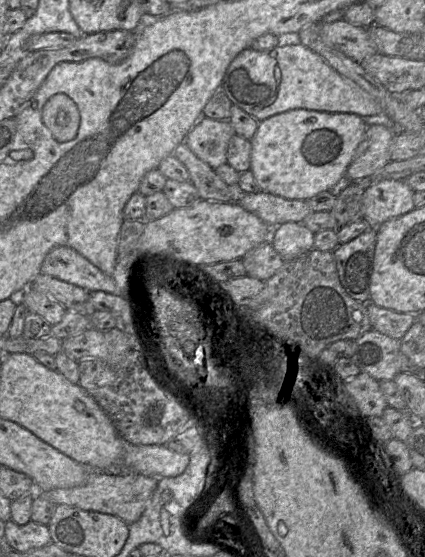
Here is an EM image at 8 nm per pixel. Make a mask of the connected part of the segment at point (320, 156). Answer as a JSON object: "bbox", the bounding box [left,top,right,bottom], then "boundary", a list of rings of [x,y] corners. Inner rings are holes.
{"bbox":[250,109,367,200],"boundary":[[[295,109],[260,121],[250,140],[250,168],[260,191],[285,199],[309,200],[322,191],[336,191],[363,140],[367,125],[352,113]]]}

